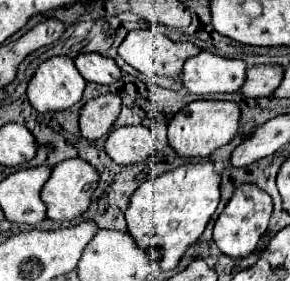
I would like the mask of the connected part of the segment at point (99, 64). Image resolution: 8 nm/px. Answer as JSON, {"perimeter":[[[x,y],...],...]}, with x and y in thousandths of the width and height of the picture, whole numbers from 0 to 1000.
{"perimeter":[[[328,185],[266,199],[259,235],[300,292],[376,306],[376,299],[397,299],[417,285],[410,235],[383,206],[362,206],[362,199],[328,192]]]}

